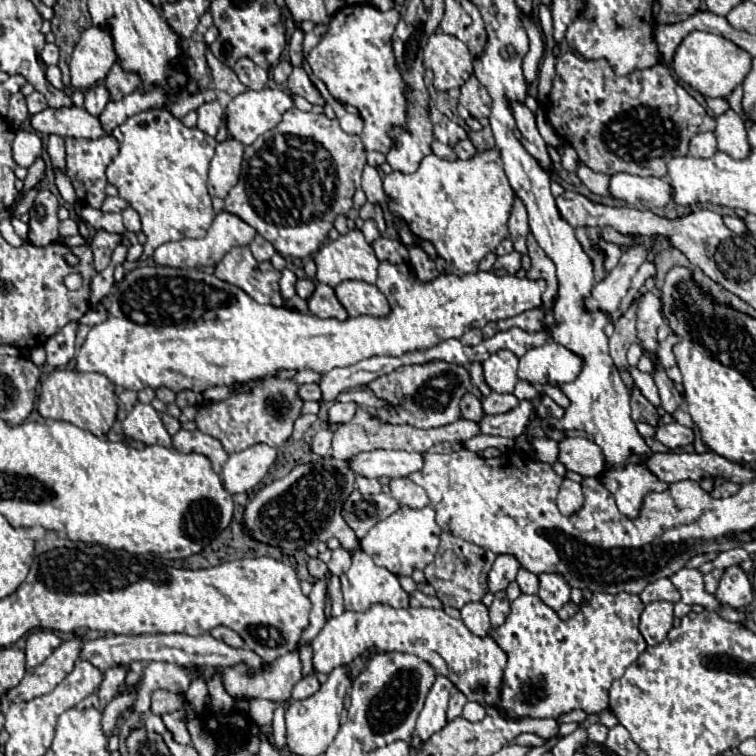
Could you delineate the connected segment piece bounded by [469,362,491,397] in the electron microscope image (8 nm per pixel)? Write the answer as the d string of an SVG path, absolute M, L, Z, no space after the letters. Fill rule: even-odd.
M473 362L469 368L469 373L471 383L479 388L483 397L487 397L491 393L491 389L484 380L481 363Z

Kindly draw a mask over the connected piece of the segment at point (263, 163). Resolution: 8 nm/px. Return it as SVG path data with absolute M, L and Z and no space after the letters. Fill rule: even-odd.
M292 107L282 115L282 121L272 131L260 135L252 145L244 149L242 175L238 185L224 199L224 209L252 225L264 239L274 245L280 255L302 259L320 249L320 245L326 241L328 231L334 227L336 215L350 211L352 195L360 187L364 163L366 149L360 137L344 133L338 121L330 121L324 113L314 115Z

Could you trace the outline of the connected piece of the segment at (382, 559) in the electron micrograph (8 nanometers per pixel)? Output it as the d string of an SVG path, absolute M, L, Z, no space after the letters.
M402 505L394 515L376 523L368 535L360 541L362 551L366 551L376 565L386 567L394 575L412 575L414 569L424 569L432 559L440 543L440 527L434 521L434 507L412 509Z

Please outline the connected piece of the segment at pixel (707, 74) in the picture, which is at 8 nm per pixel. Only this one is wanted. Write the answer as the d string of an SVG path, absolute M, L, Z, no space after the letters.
M692 31L688 33L674 53L674 71L676 75L688 83L692 89L702 93L704 97L728 97L734 87L742 85L746 75L752 69L752 55L722 35Z

